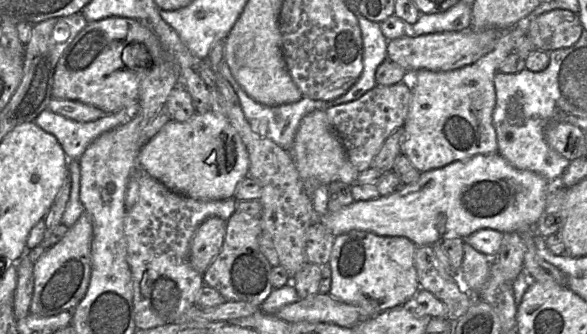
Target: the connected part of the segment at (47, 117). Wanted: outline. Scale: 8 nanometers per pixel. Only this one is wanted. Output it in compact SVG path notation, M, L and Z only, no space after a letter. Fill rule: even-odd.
M47 109L34 122L58 140L68 161L79 161L87 147L95 139L127 121L125 111L107 114L95 121L78 122Z

